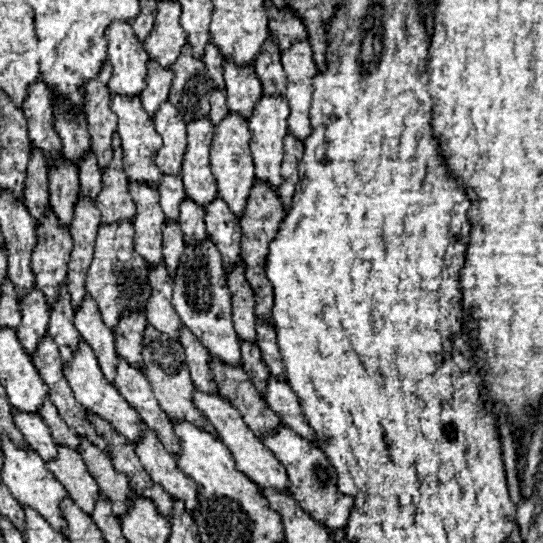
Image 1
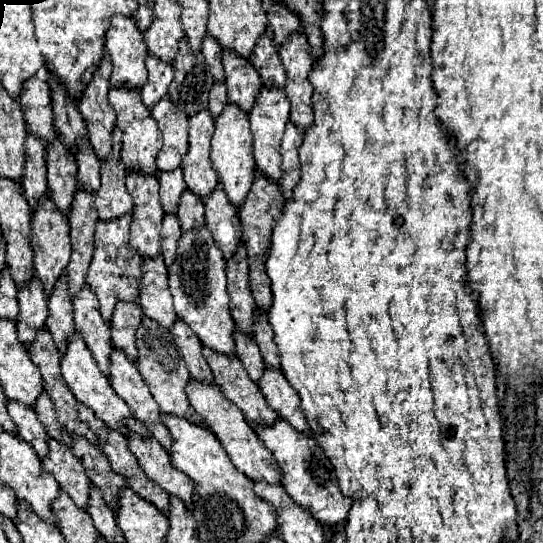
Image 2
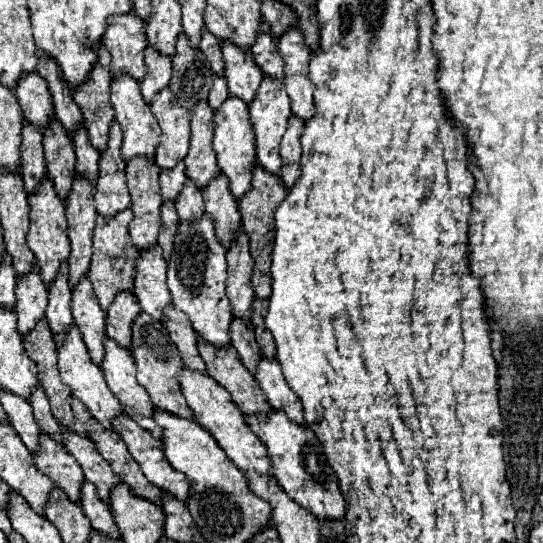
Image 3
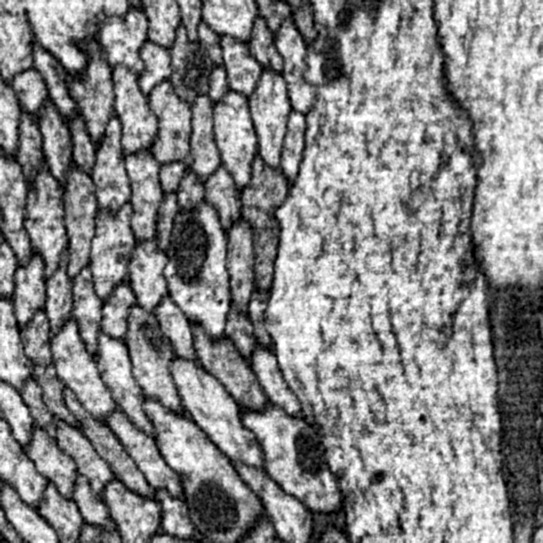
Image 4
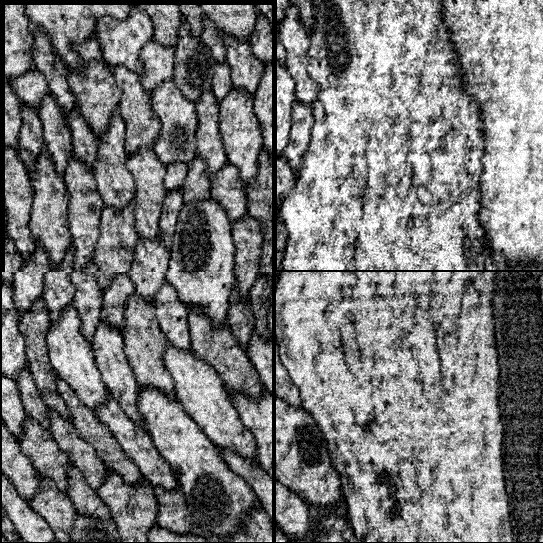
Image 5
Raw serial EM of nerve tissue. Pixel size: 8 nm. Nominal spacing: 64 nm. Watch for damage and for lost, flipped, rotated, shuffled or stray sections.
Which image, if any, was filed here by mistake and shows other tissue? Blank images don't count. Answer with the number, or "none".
none

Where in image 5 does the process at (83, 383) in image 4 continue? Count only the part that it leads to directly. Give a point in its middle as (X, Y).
(73, 358)

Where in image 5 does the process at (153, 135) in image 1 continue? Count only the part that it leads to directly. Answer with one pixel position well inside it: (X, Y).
(143, 125)

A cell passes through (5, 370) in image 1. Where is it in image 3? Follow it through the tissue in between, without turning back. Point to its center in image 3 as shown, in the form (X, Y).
(16, 374)

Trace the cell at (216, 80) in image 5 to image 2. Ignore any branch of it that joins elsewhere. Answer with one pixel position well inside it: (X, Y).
(218, 97)

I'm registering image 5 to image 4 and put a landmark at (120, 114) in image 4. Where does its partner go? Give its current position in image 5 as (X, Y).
(125, 119)

